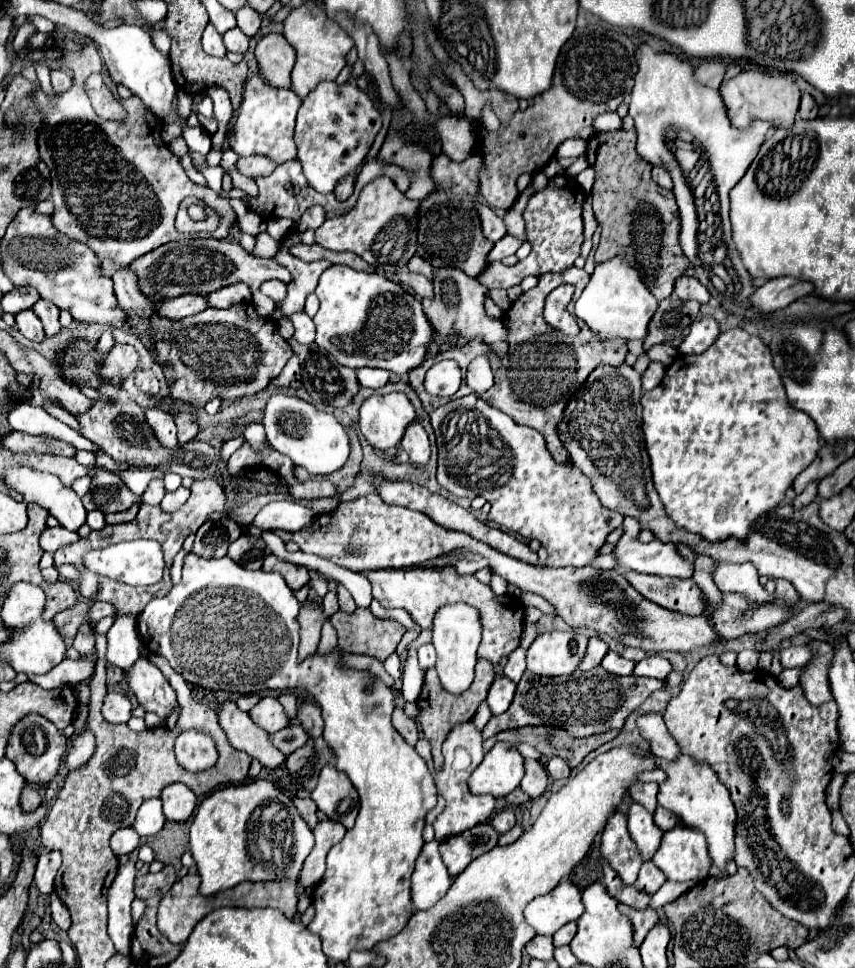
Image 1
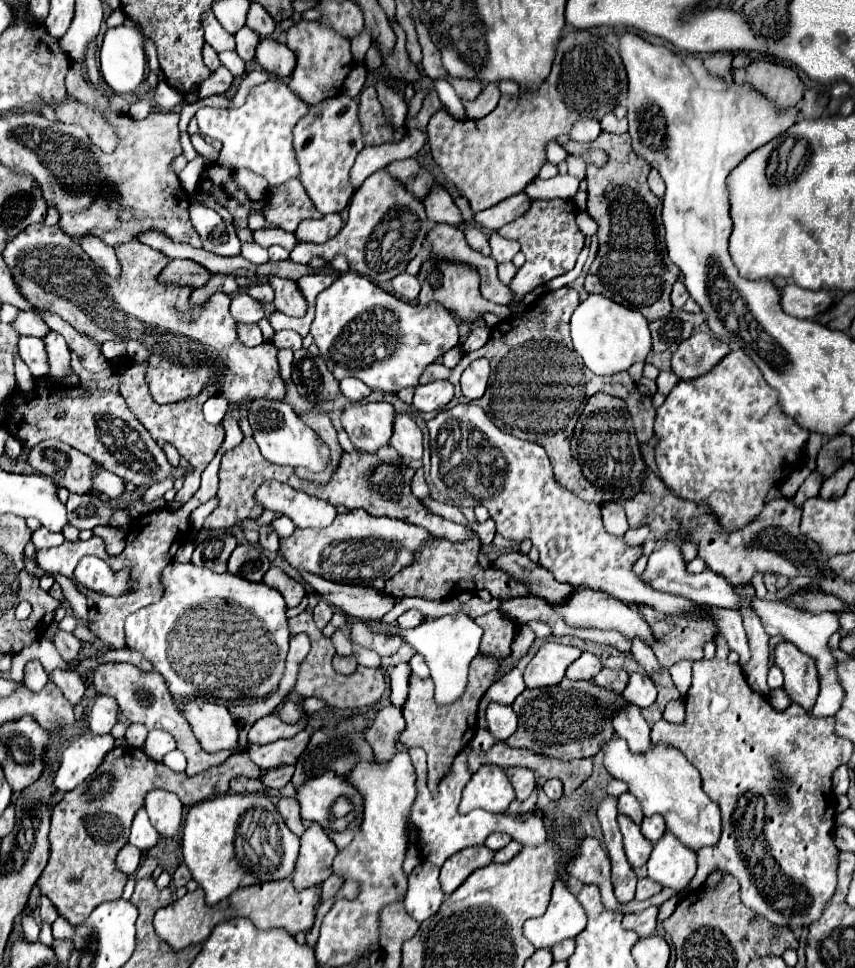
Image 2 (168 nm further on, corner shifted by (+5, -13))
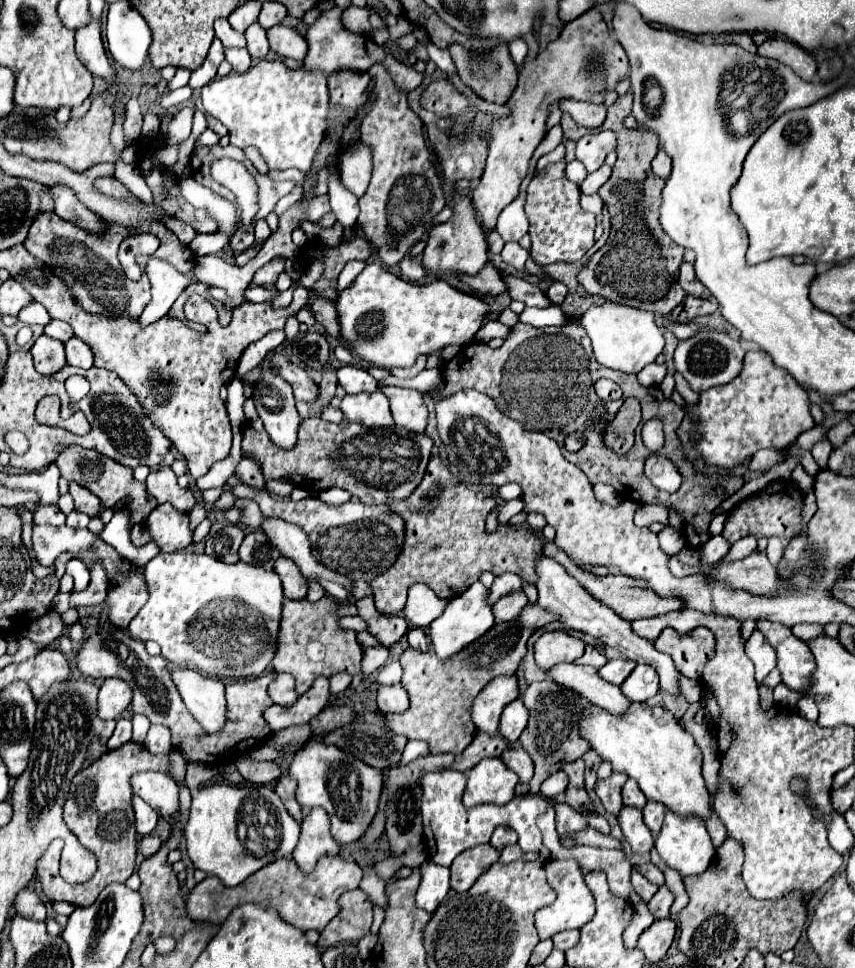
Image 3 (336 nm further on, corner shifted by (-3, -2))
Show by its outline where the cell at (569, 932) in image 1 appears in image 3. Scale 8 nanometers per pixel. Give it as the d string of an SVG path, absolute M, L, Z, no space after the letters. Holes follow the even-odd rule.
M560 931L556 937L552 937L554 941L554 949L560 949L560 951L566 951L570 947L574 947L580 939L580 931Z

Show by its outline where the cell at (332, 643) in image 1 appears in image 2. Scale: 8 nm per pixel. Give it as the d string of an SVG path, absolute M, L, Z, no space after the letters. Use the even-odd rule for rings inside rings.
M302 612L296 618L288 620L290 624L290 634L298 634L298 632L306 632L312 640L312 650L306 656L306 660L300 666L298 672L298 682L296 682L296 694L300 698L320 698L326 702L328 708L350 708L350 710L360 710L360 708L368 708L372 704L376 704L384 690L386 690L386 680L384 680L384 672L380 668L364 668L360 666L354 674L350 676L342 676L338 672L334 672L332 668L332 658L336 651L332 640L328 636L322 634L322 630L316 628L314 620L312 620L312 612Z

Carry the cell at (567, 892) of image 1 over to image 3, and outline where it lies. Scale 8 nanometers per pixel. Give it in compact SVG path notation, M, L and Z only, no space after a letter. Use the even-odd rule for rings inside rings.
M550 859L544 865L544 871L546 871L548 885L556 891L558 897L556 897L554 903L550 903L550 905L536 911L536 929L538 929L540 939L554 937L556 933L566 931L566 929L584 927L594 915L594 897L592 897L592 893L588 891L586 883L584 883L584 875L578 867L578 861L576 859Z

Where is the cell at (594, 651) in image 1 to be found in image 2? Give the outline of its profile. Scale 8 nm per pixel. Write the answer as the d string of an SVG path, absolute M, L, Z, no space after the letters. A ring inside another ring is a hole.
M584 652L584 654L566 670L566 676L568 676L570 680L592 680L600 670L602 670L600 658L594 656L592 652Z

